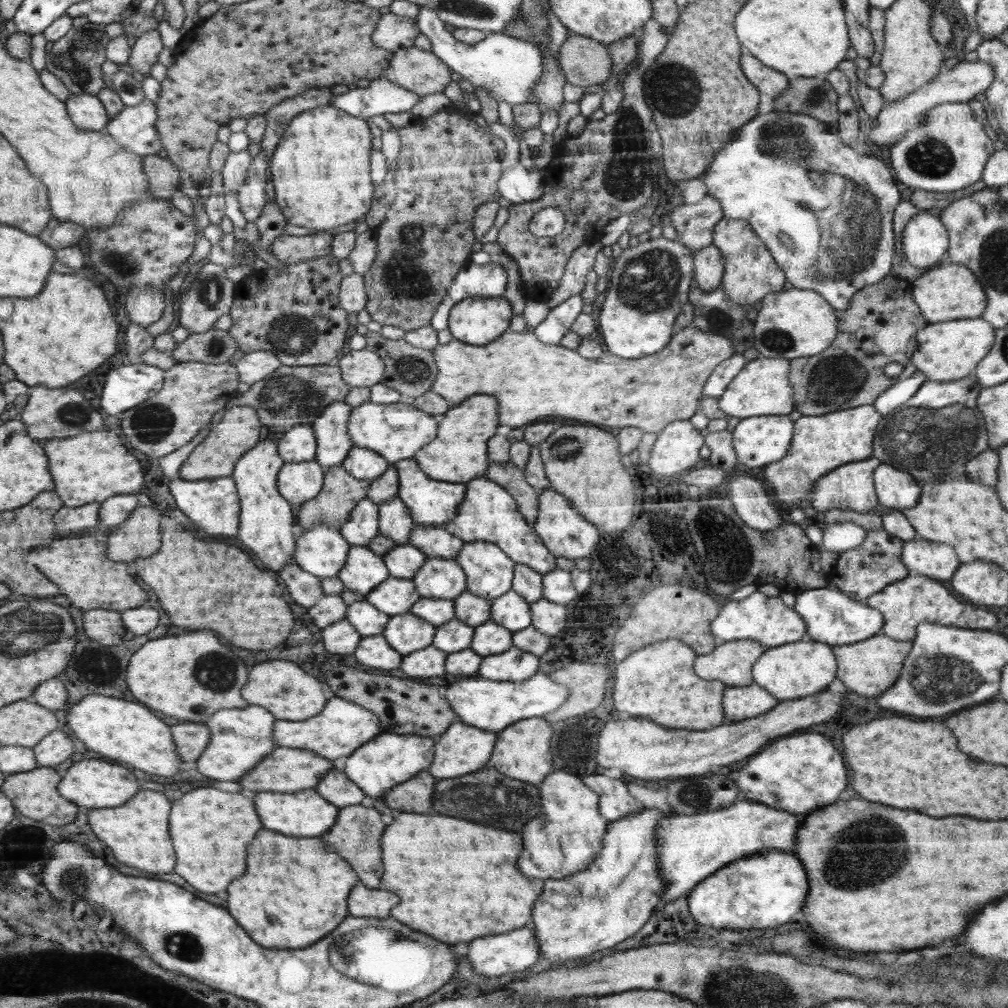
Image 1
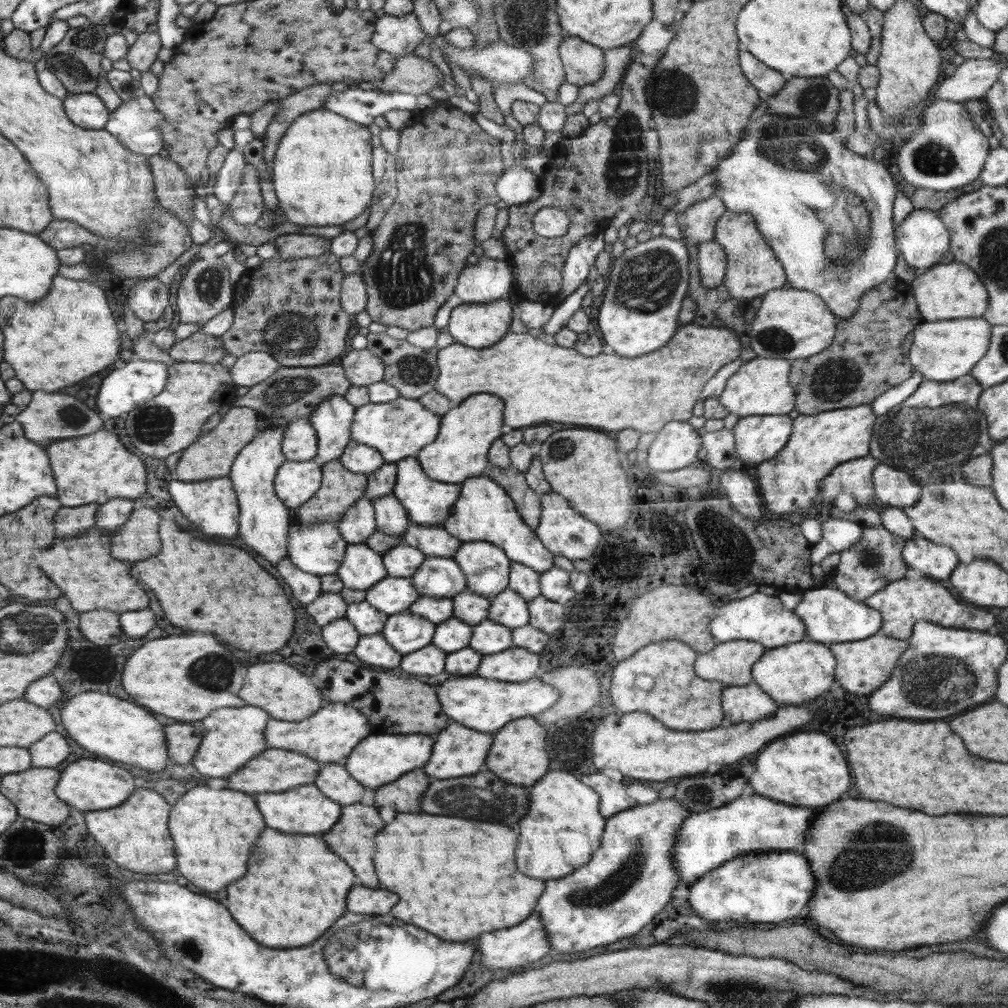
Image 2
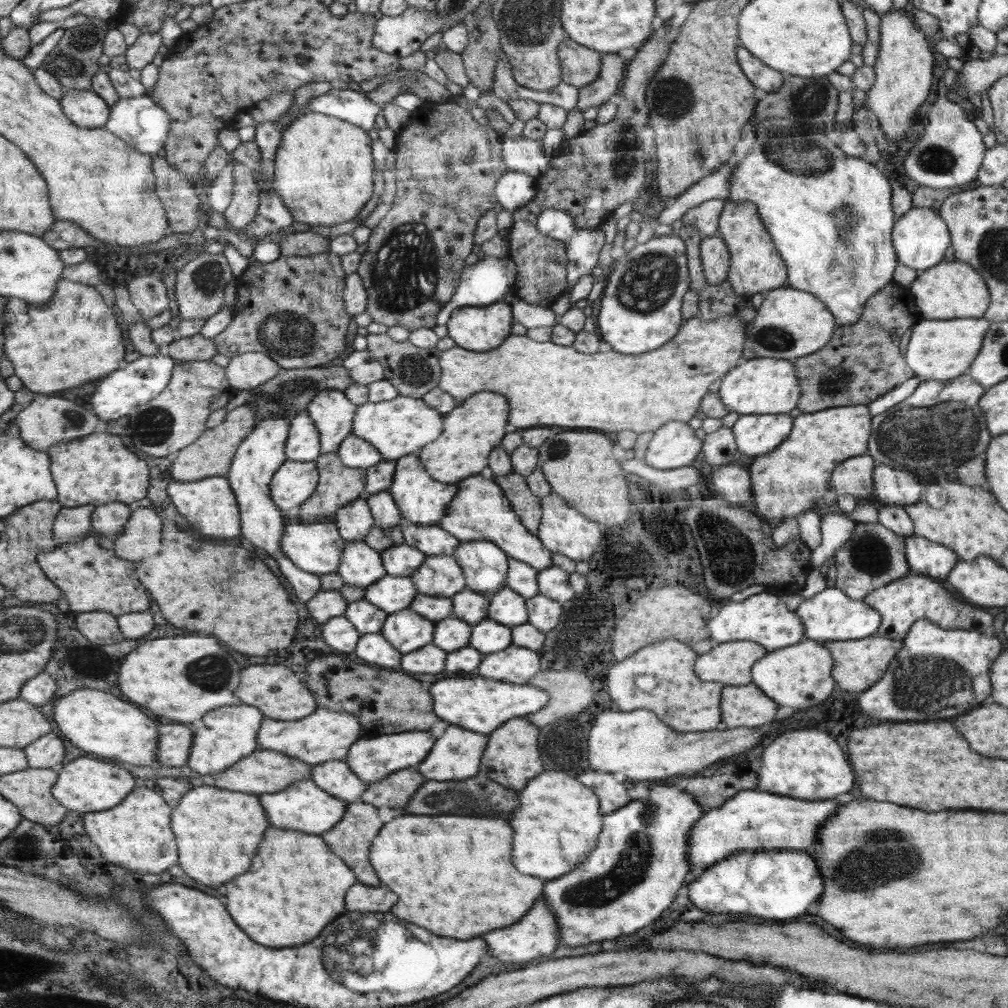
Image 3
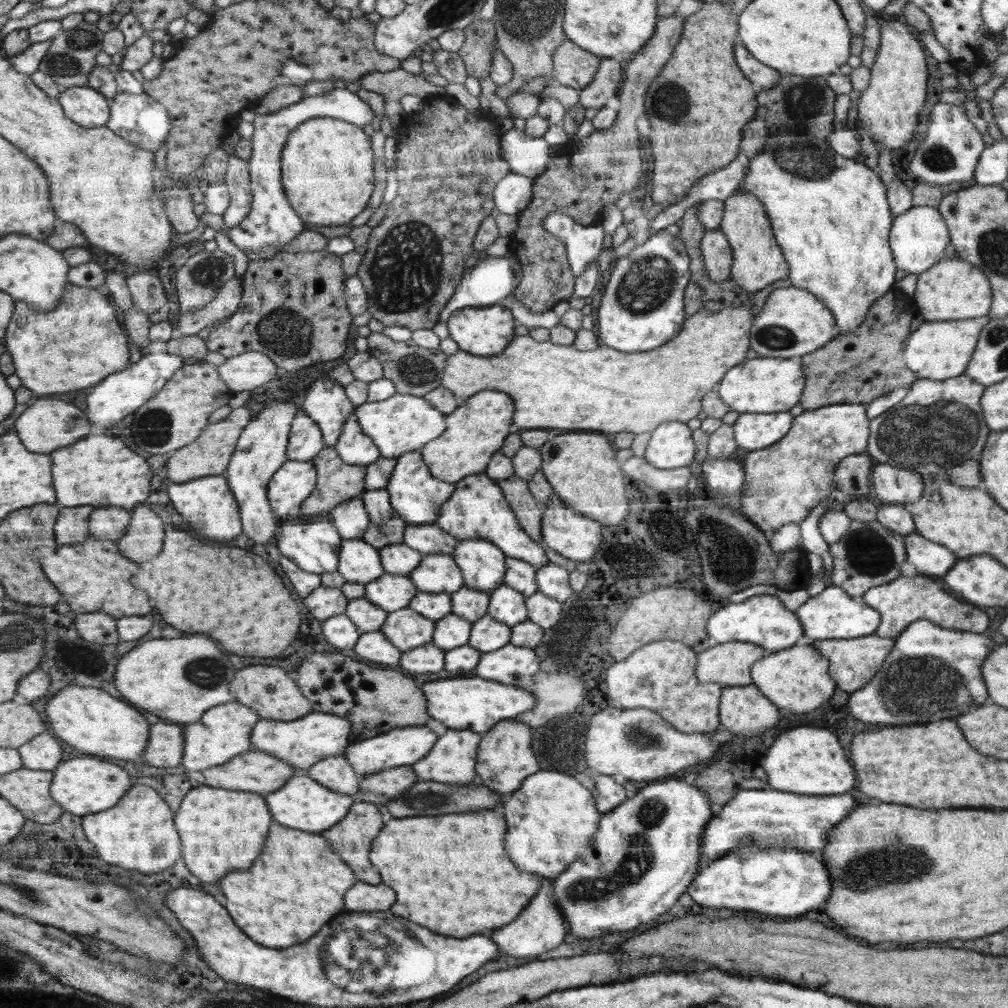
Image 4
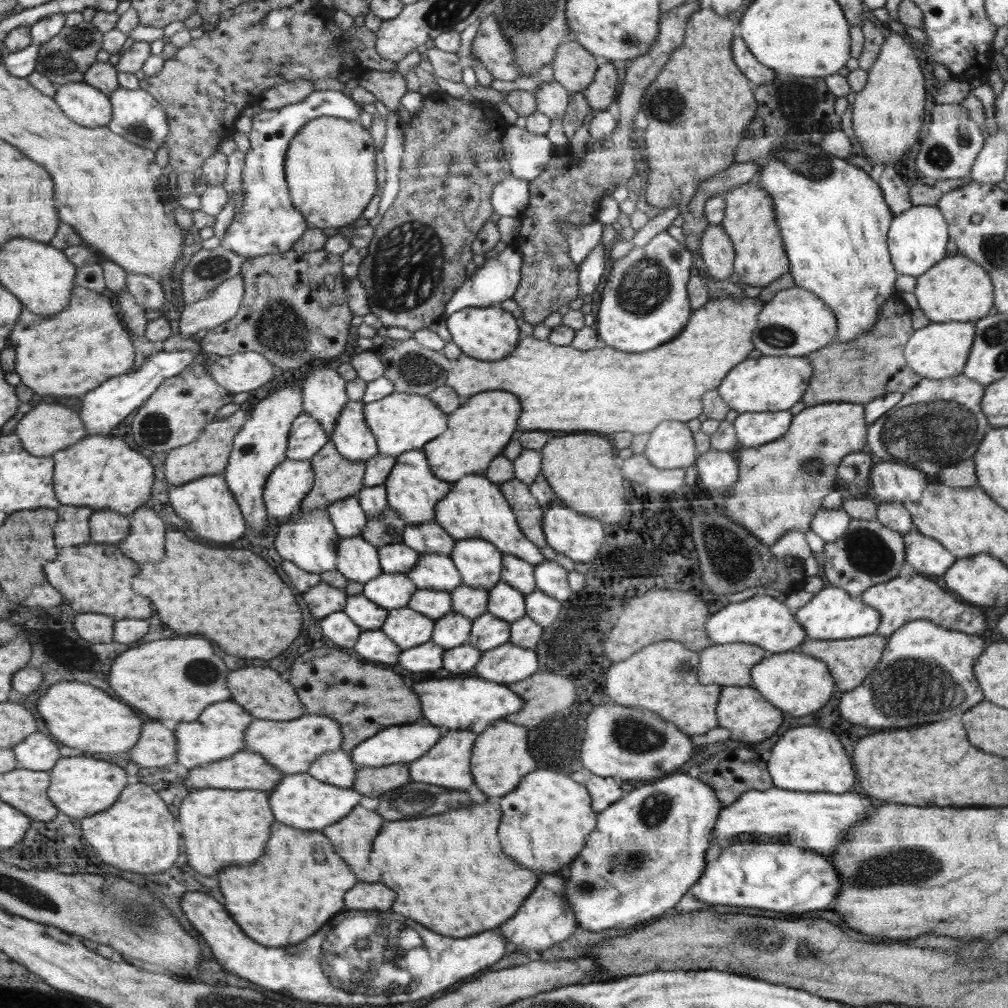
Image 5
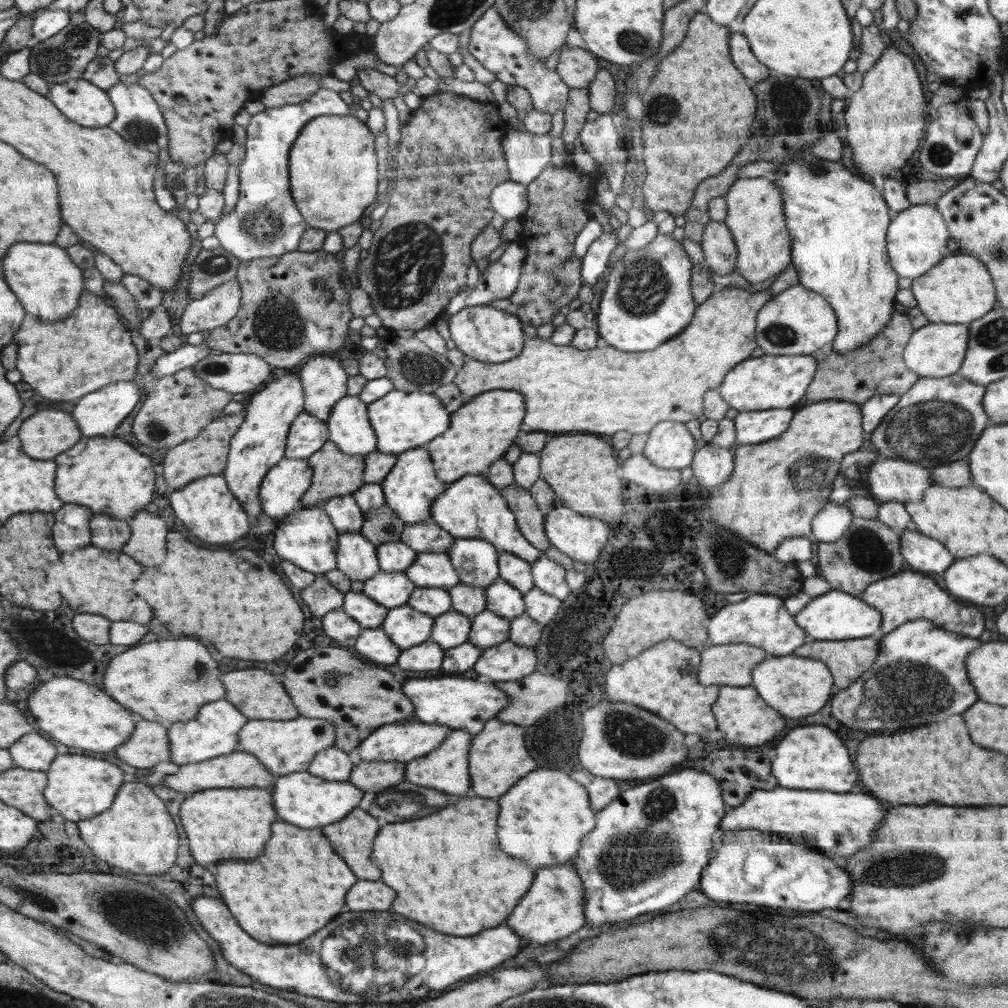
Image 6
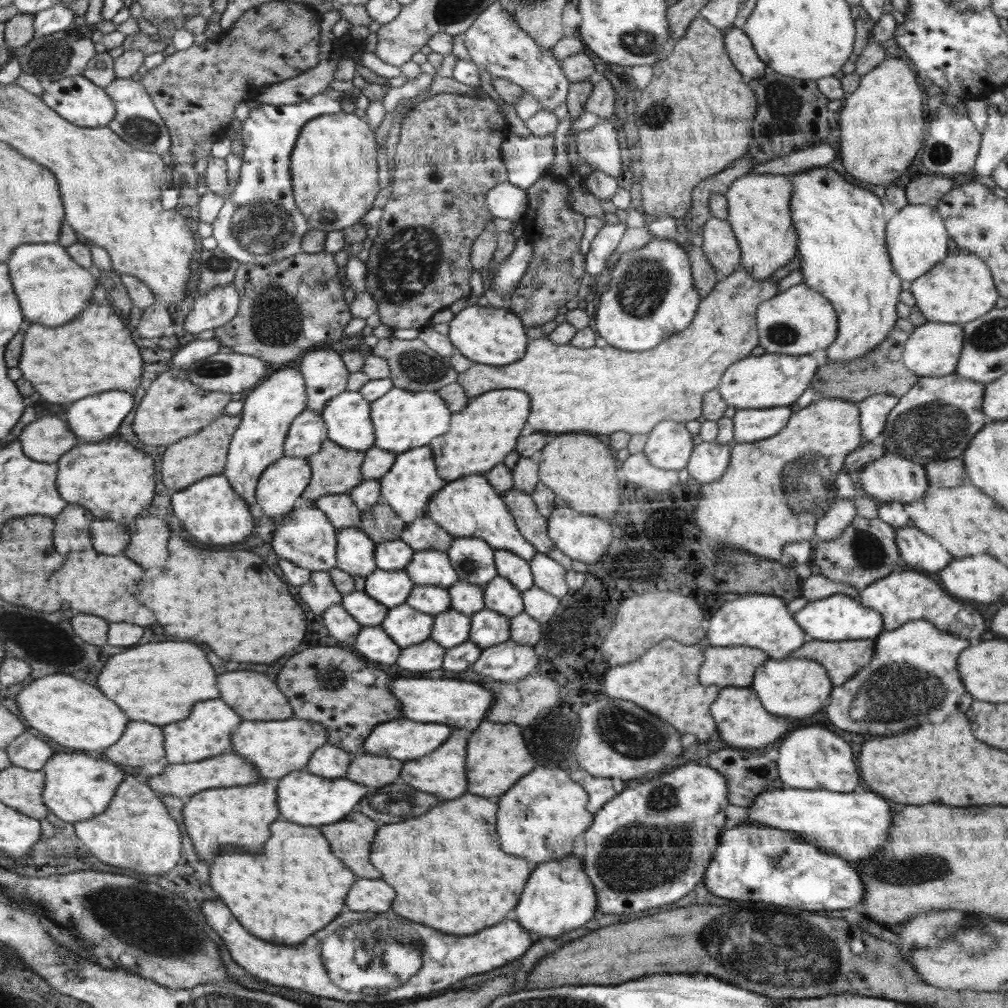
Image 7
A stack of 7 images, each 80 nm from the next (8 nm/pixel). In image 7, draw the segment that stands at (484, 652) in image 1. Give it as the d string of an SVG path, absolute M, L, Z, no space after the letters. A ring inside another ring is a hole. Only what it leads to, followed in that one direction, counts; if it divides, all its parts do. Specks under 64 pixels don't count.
M484 608L471 617L470 641L475 642L482 650L509 639L509 618L507 616Z

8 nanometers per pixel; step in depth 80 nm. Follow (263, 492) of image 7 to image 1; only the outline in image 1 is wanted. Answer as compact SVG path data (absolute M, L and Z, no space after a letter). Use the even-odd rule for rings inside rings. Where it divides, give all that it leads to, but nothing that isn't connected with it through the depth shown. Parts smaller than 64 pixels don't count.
M314 461L285 463L282 478L277 478L277 486L282 486L282 494L290 498L290 503L302 504L312 501L320 494L324 478L324 467Z

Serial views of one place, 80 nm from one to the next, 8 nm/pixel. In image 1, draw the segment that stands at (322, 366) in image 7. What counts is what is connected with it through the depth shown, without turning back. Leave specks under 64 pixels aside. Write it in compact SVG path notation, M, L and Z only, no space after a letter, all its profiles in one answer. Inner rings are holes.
M336 401L328 405L312 425L316 432L317 454L315 461L324 468L340 466L349 448L354 444L347 431L348 417L353 407Z

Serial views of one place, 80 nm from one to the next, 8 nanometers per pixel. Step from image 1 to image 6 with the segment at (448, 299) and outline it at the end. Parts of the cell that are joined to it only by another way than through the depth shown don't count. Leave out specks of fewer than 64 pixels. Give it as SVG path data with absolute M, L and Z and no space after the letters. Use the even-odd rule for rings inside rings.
M510 242L502 256L494 261L494 263L485 262L482 264L481 276L474 287L470 287L470 266L468 266L468 272L464 272L466 274L466 288L458 288L460 293L449 304L446 304L446 308L436 316L436 320L432 324L428 324L428 327L433 328L434 323L438 322L438 319L442 319L440 316L444 312L452 316L453 314L460 313L462 309L468 308L469 306L488 305L494 299L498 300L498 298L509 298L512 296L520 284L521 274L523 273L527 257L528 252L526 246L517 242Z

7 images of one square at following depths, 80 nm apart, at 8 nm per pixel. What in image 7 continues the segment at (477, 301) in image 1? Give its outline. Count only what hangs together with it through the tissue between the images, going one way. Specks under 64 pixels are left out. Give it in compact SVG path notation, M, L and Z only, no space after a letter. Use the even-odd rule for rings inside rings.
M474 305L456 313L449 322L449 341L455 349L474 363L489 366L505 366L521 361L526 355L526 332L519 315L509 309Z

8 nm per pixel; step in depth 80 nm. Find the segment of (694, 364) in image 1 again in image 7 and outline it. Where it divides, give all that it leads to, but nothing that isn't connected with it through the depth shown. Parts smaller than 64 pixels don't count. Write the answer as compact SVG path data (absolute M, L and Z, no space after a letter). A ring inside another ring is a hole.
M738 266L734 273L720 277L716 286L699 302L696 314L688 328L674 333L660 345L644 352L619 350L612 345L590 348L572 346L570 343L558 345L546 336L530 341L529 350L521 361L505 366L489 366L474 363L468 370L460 372L457 378L470 398L480 396L488 390L516 388L526 390L534 398L534 414L530 414L530 426L544 432L598 432L612 434L618 430L630 434L649 433L666 420L686 424L698 419L702 412L702 394L716 389L730 366L750 356L758 346L756 334L756 310L765 300L778 294L778 281L771 278L758 280L744 267Z

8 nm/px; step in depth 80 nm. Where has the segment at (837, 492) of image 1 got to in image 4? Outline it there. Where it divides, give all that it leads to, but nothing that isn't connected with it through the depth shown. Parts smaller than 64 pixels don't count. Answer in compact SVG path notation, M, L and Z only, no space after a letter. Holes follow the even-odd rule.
M867 452L846 457L837 468L836 484L839 490L852 498L864 496L870 490L872 458Z

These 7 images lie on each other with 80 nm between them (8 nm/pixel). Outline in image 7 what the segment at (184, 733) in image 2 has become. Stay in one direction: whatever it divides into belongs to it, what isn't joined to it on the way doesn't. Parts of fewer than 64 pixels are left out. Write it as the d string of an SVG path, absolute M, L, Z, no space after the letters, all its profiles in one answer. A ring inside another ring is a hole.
M130 722L116 744L103 750L108 761L132 767L158 762L165 757L165 733L150 722Z

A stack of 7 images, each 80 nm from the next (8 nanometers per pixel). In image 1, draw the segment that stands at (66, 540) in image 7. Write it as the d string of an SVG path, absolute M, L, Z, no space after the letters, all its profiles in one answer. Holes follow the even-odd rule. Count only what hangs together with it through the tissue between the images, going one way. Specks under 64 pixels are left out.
M92 502L92 504L70 508L64 505L56 514L53 521L56 523L57 537L77 536L80 530L96 526L100 522L101 503Z

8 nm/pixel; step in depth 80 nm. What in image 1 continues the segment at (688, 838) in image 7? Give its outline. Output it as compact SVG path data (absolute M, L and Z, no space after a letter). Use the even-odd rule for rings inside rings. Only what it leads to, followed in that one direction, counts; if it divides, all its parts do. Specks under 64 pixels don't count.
M646 808L621 820L609 821L605 848L586 870L560 880L544 880L544 893L533 906L532 924L541 955L546 960L562 964L566 960L584 959L634 936L648 922L661 904L667 887L658 875L658 840L654 833L658 821L673 814L674 811L662 813Z

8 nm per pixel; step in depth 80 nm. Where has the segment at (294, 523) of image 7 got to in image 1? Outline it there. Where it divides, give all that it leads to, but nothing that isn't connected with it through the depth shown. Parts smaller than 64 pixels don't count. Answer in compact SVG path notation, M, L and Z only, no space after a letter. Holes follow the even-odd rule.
M328 525L301 530L298 535L296 564L306 572L320 578L338 576L345 566L352 545Z

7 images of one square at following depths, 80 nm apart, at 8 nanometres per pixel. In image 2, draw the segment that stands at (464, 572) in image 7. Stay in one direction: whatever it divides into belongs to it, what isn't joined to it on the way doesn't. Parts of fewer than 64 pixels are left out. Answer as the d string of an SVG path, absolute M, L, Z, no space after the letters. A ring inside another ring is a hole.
M486 541L463 542L453 559L466 575L468 590L493 598L509 588L512 559L498 545Z

